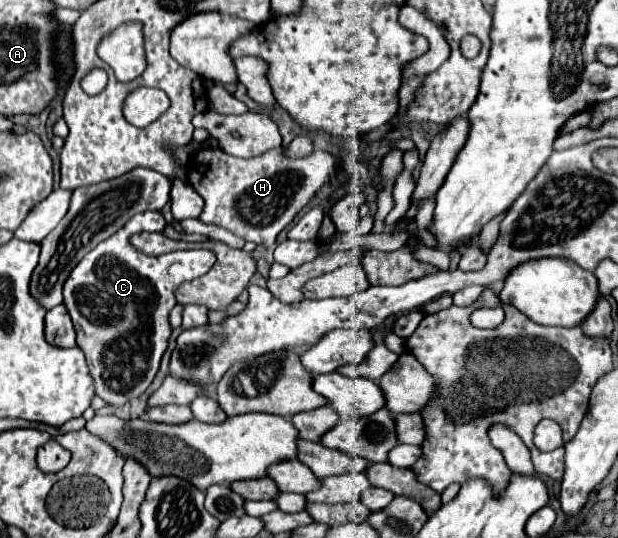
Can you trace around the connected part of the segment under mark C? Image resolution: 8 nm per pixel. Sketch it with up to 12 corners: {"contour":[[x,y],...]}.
{"contour":[[140,212],[70,272],[64,306],[94,392],[138,398],[168,348],[174,290],[210,250],[146,256]]}

